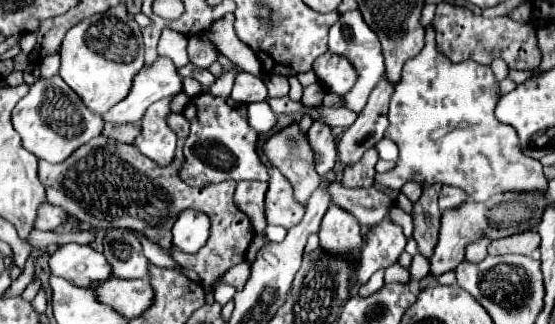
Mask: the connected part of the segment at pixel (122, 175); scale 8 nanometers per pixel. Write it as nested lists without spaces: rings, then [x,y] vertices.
[[[182,113],[170,115],[170,129],[177,136],[175,157],[166,167],[160,167],[152,159],[146,159],[134,145],[122,145],[112,139],[94,137],[90,143],[78,147],[66,161],[48,163],[38,161],[38,177],[46,189],[46,201],[62,207],[70,215],[80,221],[90,223],[96,229],[114,229],[124,227],[138,233],[146,233],[146,237],[162,247],[172,247],[172,225],[180,211],[198,209],[210,215],[210,239],[196,253],[184,253],[178,247],[174,249],[174,259],[198,273],[202,285],[214,283],[218,275],[224,275],[230,267],[242,263],[246,259],[246,249],[254,237],[250,221],[242,211],[234,207],[232,195],[236,189],[234,181],[222,181],[206,187],[190,187],[186,185],[178,171],[184,162],[183,147],[190,133],[190,123]]]

